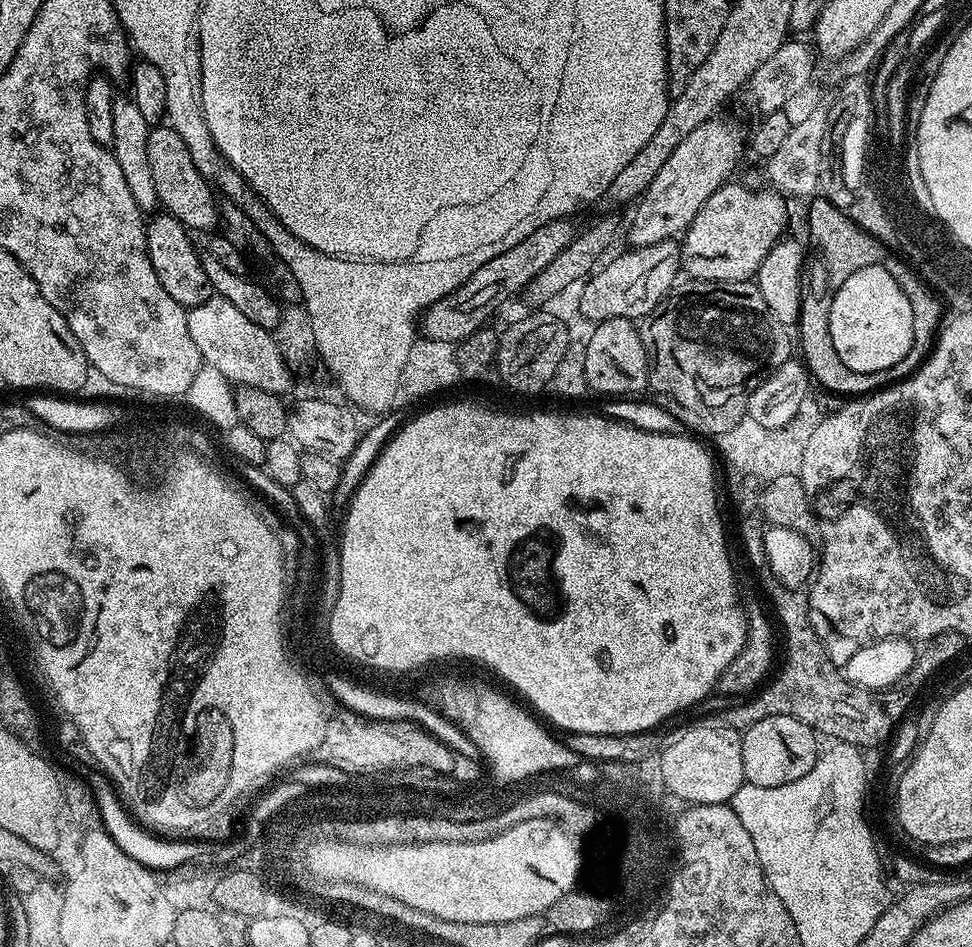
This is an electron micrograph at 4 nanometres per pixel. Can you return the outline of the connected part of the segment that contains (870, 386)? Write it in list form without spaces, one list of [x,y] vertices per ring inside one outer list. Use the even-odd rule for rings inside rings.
[[[805,291],[804,299],[800,302],[800,313],[794,325],[795,335],[798,337],[798,356],[805,368],[808,370],[809,377],[816,380],[828,392],[833,392],[840,398],[859,398],[874,392],[879,392],[881,388],[889,387],[909,376],[920,367],[925,356],[920,353],[920,340],[914,340],[906,358],[886,370],[877,372],[855,372],[850,370],[842,362],[842,358],[836,360],[838,350],[834,350],[834,341],[830,339],[828,329],[828,308],[832,305],[832,292],[812,292]]]

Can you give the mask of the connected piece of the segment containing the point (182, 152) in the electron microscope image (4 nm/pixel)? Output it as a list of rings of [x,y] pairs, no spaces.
[[[170,126],[153,127],[148,134],[146,150],[150,153],[150,171],[154,178],[154,190],[158,190],[159,207],[167,215],[178,218],[178,222],[182,222],[193,233],[211,233],[211,228],[215,229],[221,223],[217,193],[209,184],[201,165],[190,158],[190,150],[186,142],[182,142],[180,133]]]

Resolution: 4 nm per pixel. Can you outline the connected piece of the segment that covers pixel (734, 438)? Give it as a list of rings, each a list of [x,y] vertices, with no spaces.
[[[748,417],[738,422],[737,426],[724,431],[716,438],[716,444],[724,464],[723,468],[721,462],[723,473],[724,470],[726,472],[725,483],[750,478],[757,488],[763,491],[763,488],[775,479],[782,478],[785,474],[794,474],[801,466],[801,452],[799,447],[793,448],[785,435],[787,433],[781,429],[766,429]]]

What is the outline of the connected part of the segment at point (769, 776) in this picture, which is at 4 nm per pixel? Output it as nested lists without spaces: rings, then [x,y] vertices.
[[[765,717],[760,722],[755,722],[742,733],[742,770],[745,781],[754,786],[786,786],[786,782],[795,782],[798,778],[803,778],[805,774],[810,774],[818,755],[816,748],[817,733],[809,725],[799,721],[798,718],[790,717]]]

